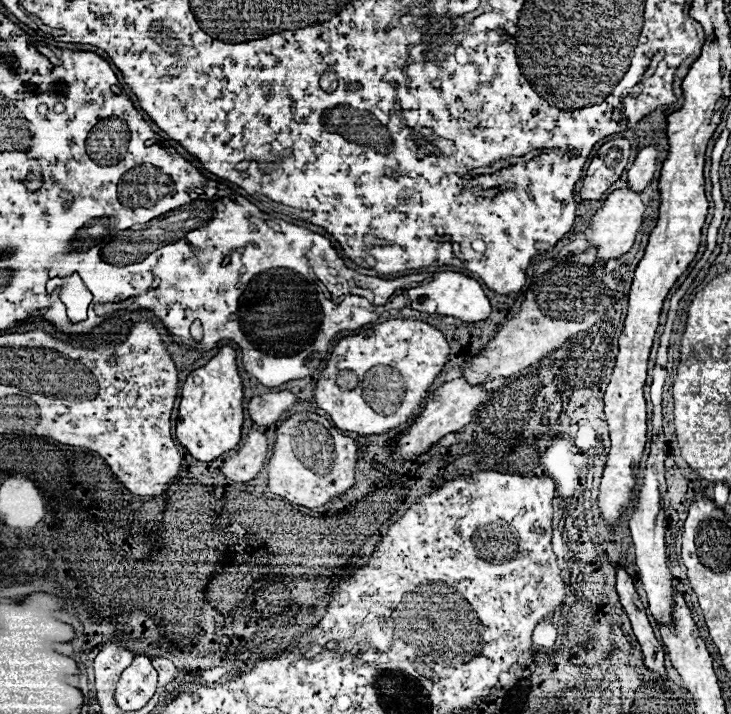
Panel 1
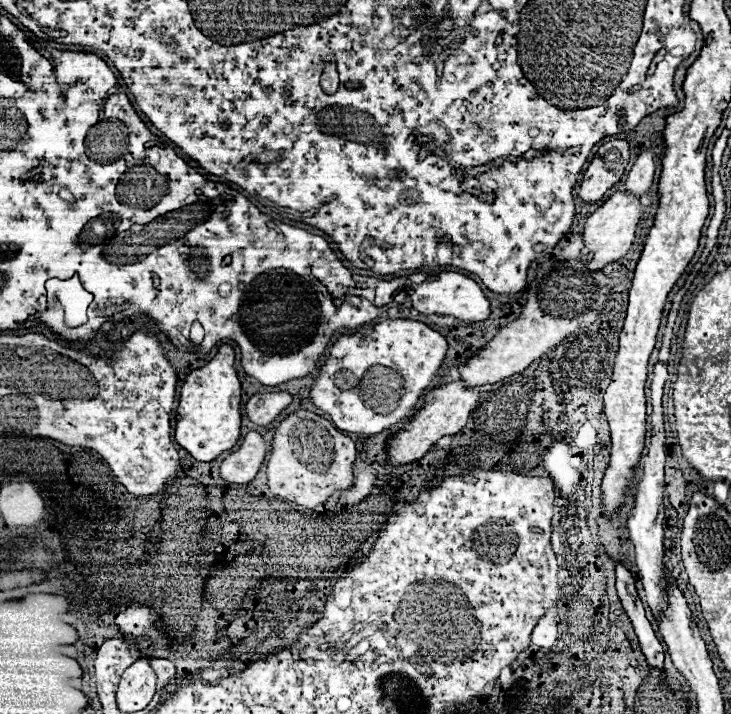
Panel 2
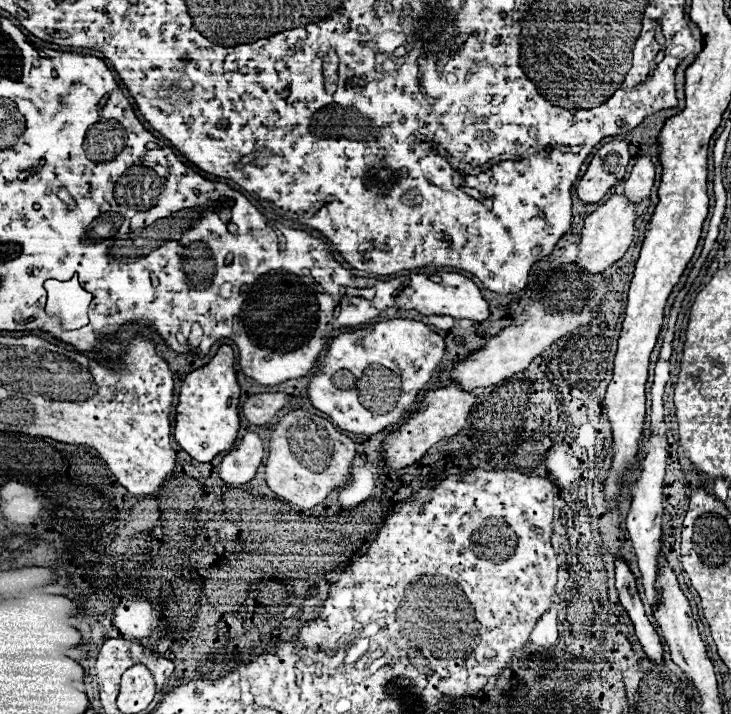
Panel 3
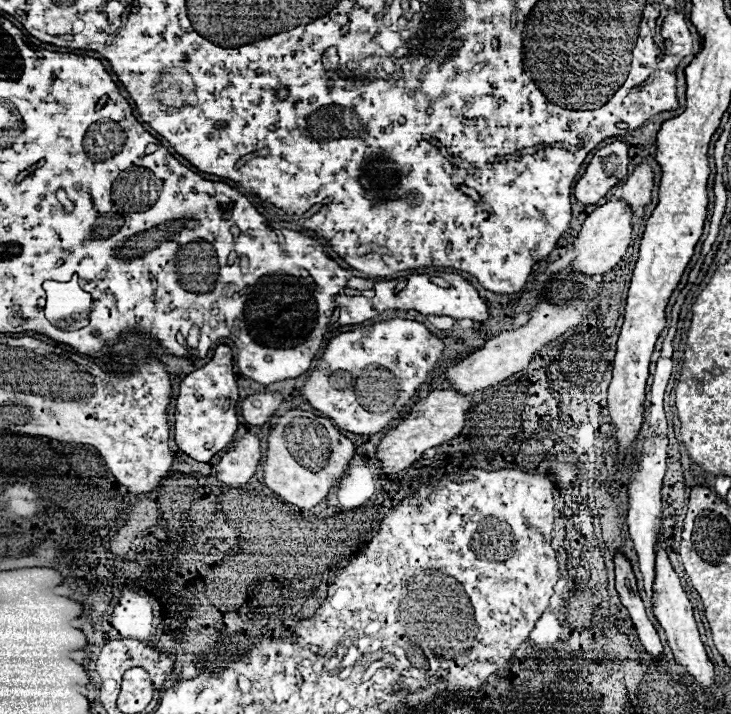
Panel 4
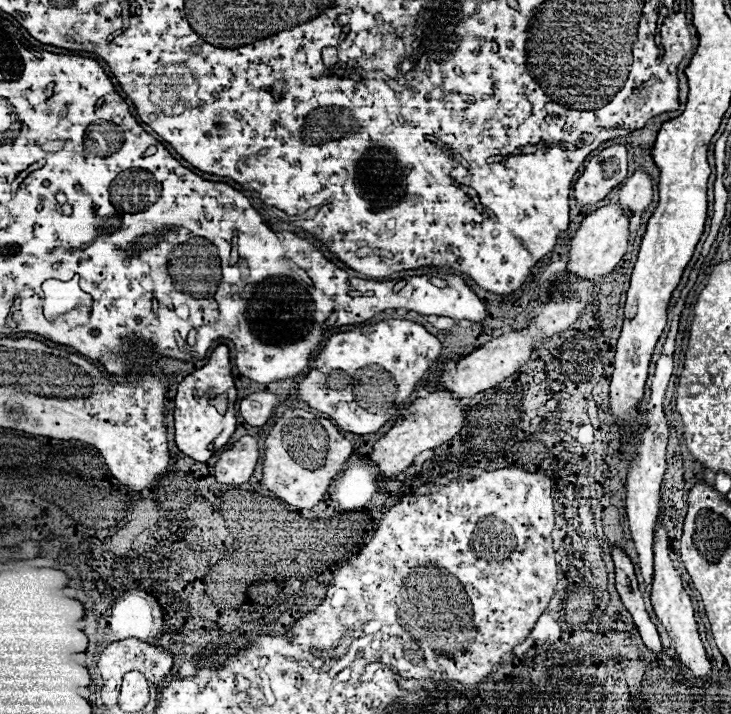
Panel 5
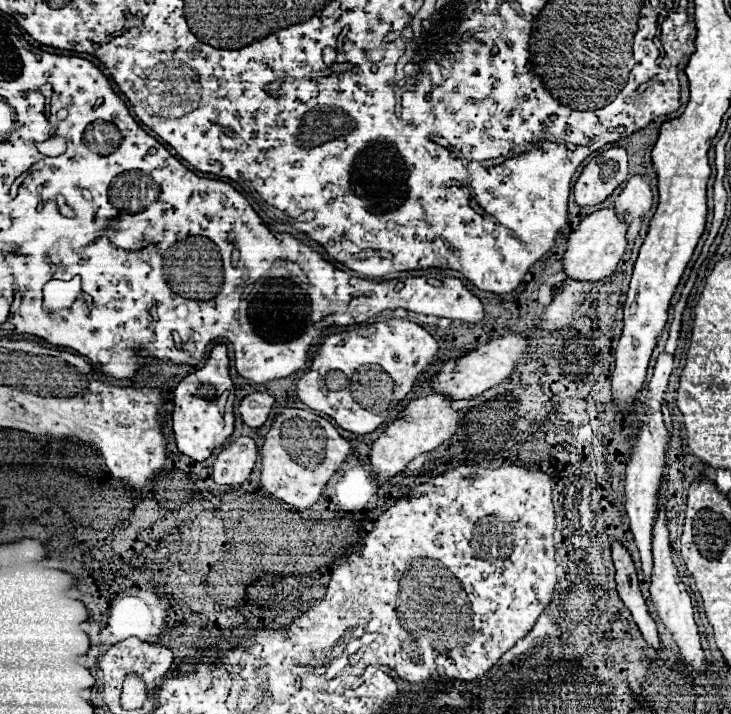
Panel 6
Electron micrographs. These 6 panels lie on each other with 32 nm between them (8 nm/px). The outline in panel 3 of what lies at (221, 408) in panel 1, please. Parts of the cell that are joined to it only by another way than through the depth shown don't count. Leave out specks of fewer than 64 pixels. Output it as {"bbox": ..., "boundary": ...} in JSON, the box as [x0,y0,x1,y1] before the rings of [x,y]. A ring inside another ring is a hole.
{"bbox":[174,346,240,462],"boundary":[[[220,346],[216,356],[206,366],[190,372],[182,382],[174,428],[174,438],[180,448],[198,462],[210,462],[220,452],[230,450],[236,442],[240,428],[238,404],[240,384],[234,370],[234,352],[230,346]]]}

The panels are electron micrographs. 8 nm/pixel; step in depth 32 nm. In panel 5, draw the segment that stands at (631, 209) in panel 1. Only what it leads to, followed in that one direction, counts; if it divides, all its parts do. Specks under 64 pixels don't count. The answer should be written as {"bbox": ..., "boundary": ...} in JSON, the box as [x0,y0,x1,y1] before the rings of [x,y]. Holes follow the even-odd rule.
{"bbox":[568,202,630,280],"boundary":[[[612,202],[608,206],[602,206],[594,210],[590,216],[586,216],[580,224],[580,230],[570,242],[570,260],[568,270],[576,276],[594,280],[614,270],[614,266],[622,260],[622,256],[628,250],[630,242],[630,212],[624,210],[618,202]]]}

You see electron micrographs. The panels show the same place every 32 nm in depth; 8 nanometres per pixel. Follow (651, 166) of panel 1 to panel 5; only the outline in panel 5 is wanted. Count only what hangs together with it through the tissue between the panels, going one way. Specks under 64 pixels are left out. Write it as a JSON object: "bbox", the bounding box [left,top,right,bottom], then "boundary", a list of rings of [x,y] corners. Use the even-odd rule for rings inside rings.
{"bbox":[618,168,652,214],"boundary":[[[646,168],[636,170],[620,188],[618,196],[624,210],[632,210],[632,214],[644,214],[652,202],[652,176]]]}

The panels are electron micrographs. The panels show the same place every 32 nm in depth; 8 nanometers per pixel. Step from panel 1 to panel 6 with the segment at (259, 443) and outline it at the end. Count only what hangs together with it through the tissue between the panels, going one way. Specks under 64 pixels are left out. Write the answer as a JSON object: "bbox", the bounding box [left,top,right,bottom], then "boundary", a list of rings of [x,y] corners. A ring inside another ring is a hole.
{"bbox":[212,436,258,484],"boundary":[[[250,436],[228,444],[214,462],[212,478],[216,484],[242,484],[252,474],[258,458],[258,446]]]}

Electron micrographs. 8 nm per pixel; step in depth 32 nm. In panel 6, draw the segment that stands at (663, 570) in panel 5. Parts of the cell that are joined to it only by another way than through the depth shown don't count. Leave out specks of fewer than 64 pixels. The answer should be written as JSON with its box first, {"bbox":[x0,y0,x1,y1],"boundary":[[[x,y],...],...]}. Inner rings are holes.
{"bbox":[650,484,708,674],"boundary":[[[660,484],[660,506],[658,506],[658,516],[654,524],[654,538],[652,538],[652,556],[654,556],[654,568],[652,568],[652,578],[650,578],[650,600],[656,608],[656,614],[660,616],[662,624],[672,632],[674,642],[678,644],[678,652],[686,664],[690,664],[698,674],[708,670],[708,664],[704,660],[704,650],[700,646],[700,636],[698,636],[698,626],[694,622],[694,612],[692,612],[692,602],[690,596],[682,584],[682,578],[672,564],[672,552],[670,552],[670,540],[668,540],[668,528],[666,528],[666,508],[664,508],[664,492],[666,484]]]}

